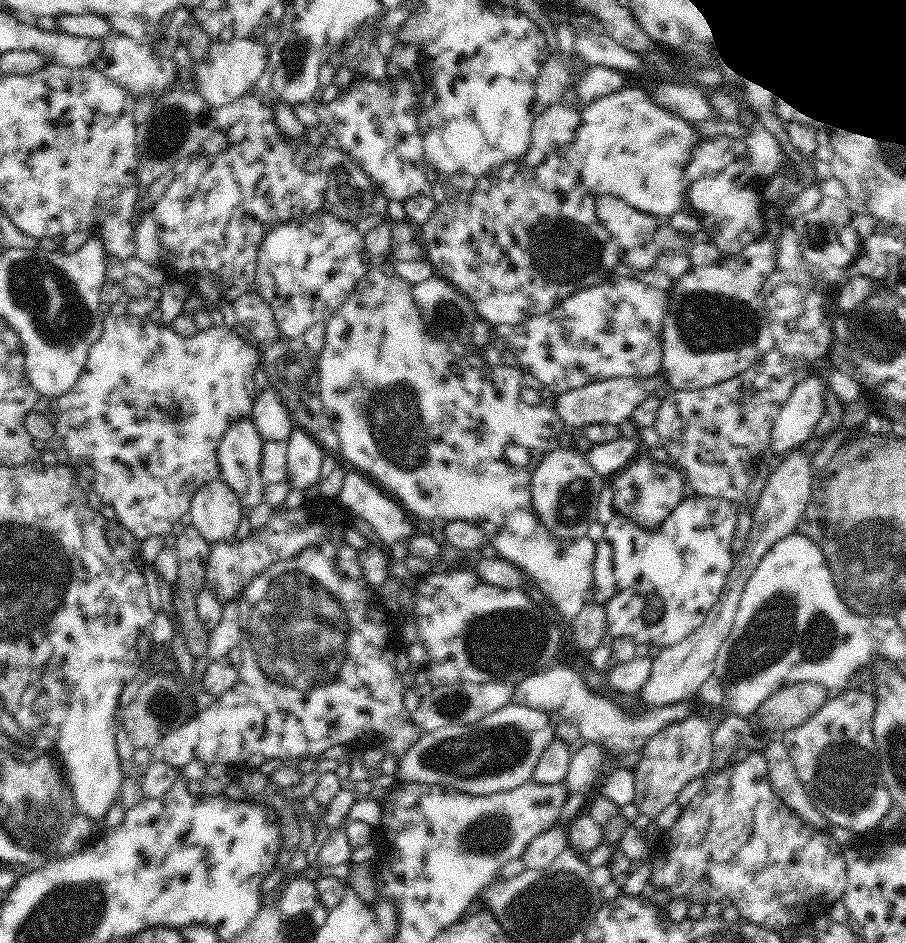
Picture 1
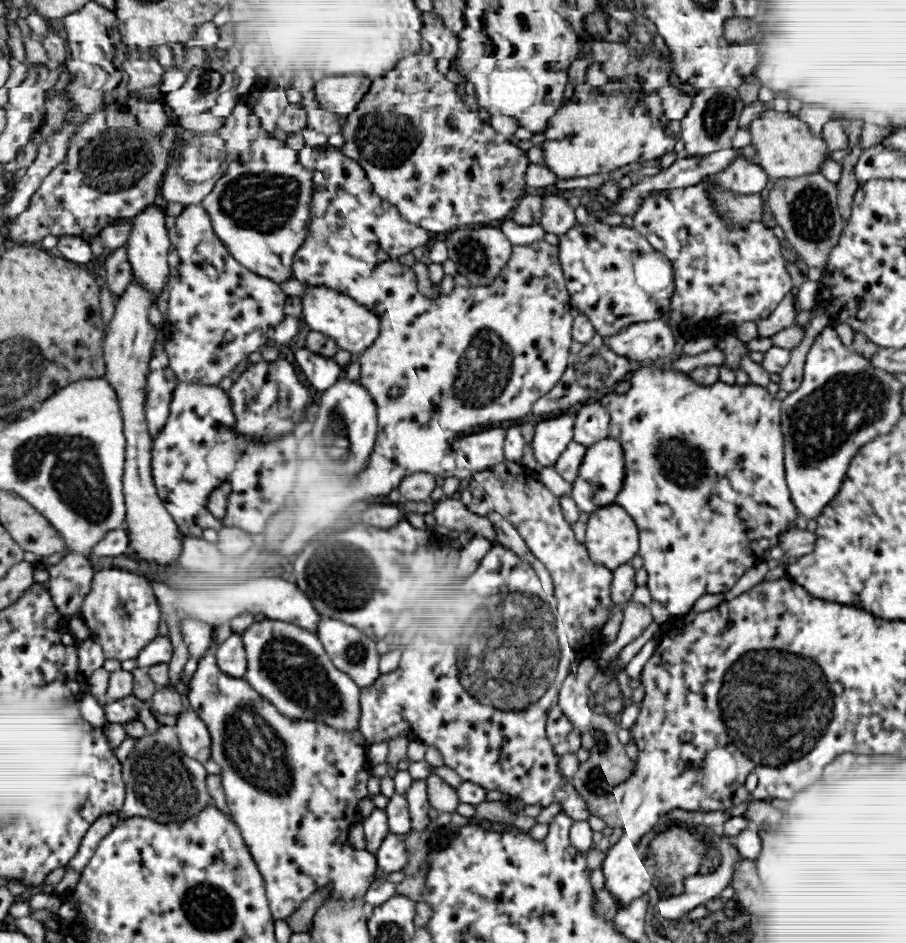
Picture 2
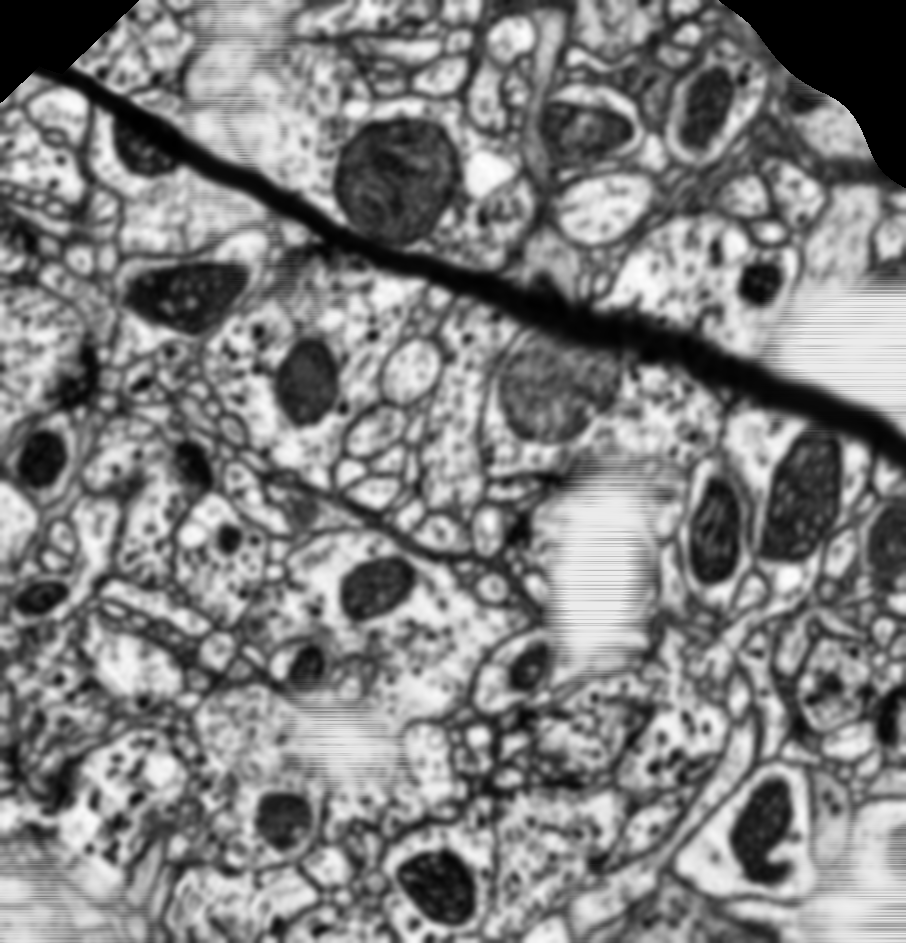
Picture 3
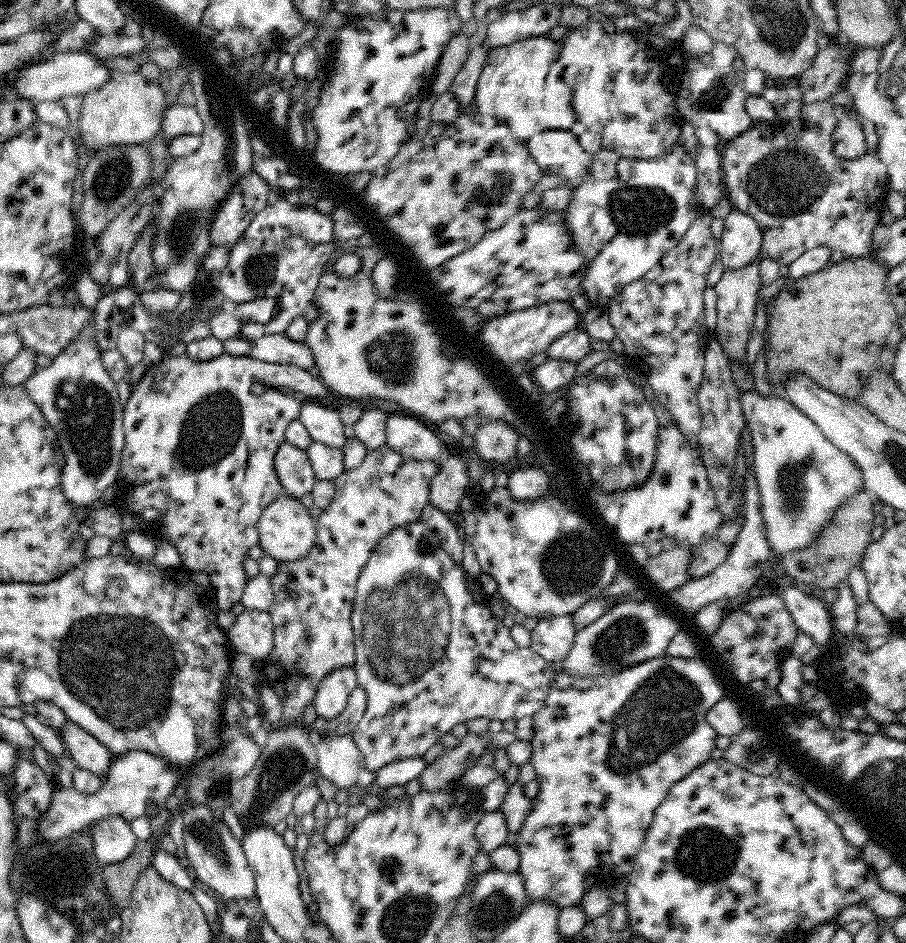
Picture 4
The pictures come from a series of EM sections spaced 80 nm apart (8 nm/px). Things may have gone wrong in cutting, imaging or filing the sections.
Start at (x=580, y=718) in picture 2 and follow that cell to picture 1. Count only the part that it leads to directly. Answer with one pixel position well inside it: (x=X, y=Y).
(x=228, y=634)

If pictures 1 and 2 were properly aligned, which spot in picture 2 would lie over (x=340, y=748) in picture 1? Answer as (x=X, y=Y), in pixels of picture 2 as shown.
(x=426, y=745)

